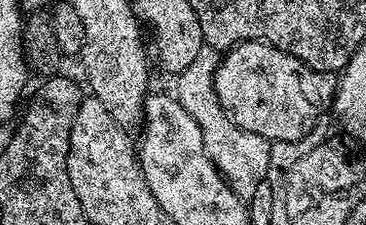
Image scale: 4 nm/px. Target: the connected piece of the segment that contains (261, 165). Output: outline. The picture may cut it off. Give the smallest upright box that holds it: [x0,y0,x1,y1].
[177,44,272,200]

